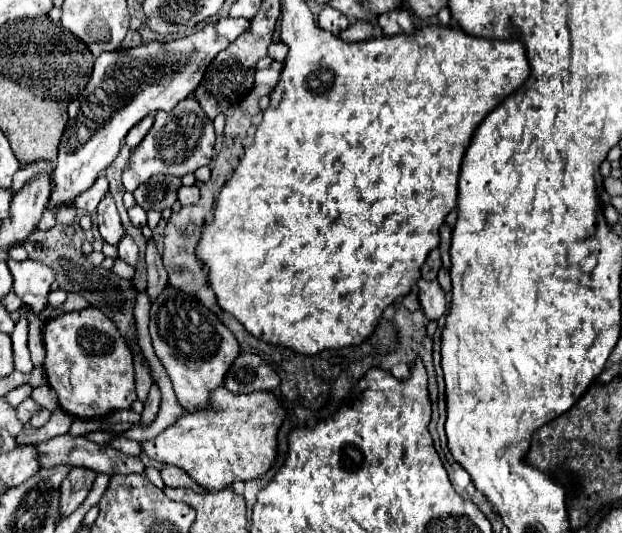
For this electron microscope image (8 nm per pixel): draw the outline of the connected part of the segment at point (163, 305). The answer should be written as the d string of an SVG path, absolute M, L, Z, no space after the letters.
M171 285L151 303L149 333L153 349L171 377L179 403L185 409L209 407L209 393L225 383L229 367L241 353L235 335L195 295Z

